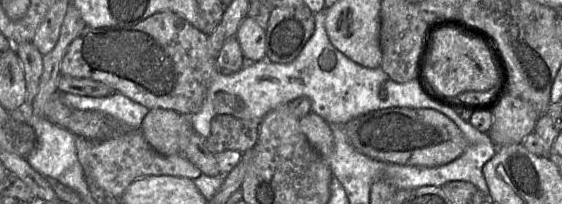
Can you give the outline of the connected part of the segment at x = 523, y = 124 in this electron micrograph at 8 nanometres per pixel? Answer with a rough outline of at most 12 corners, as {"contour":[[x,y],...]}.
{"contour":[[506,95],[491,113],[498,147],[522,144],[540,116],[531,103]]}

